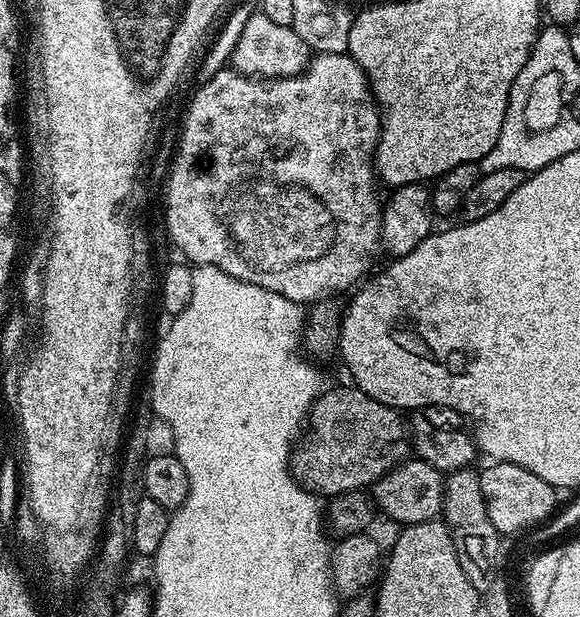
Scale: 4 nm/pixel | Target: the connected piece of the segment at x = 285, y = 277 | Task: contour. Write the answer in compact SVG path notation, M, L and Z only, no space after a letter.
M315 53L307 62L305 70L287 78L249 78L233 68L225 68L197 88L199 90L190 102L190 111L186 110L184 114L189 125L170 188L170 229L178 245L177 253L191 258L186 259L191 263L215 266L228 272L228 276L236 280L268 288L268 292L276 292L299 304L314 304L319 300L329 299L329 294L334 294L337 290L346 290L354 285L357 287L371 273L370 265L373 264L378 250L380 254L384 202L381 197L378 199L380 186L376 181L373 164L374 150L378 147L378 136L382 132L382 119L378 103L374 101L370 89L370 81L366 79L365 72L358 67L356 60L349 53Z

